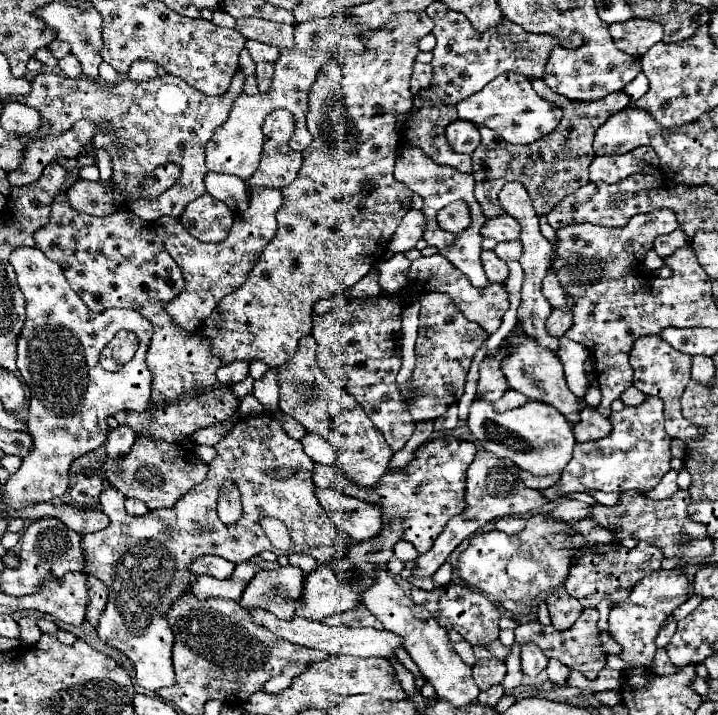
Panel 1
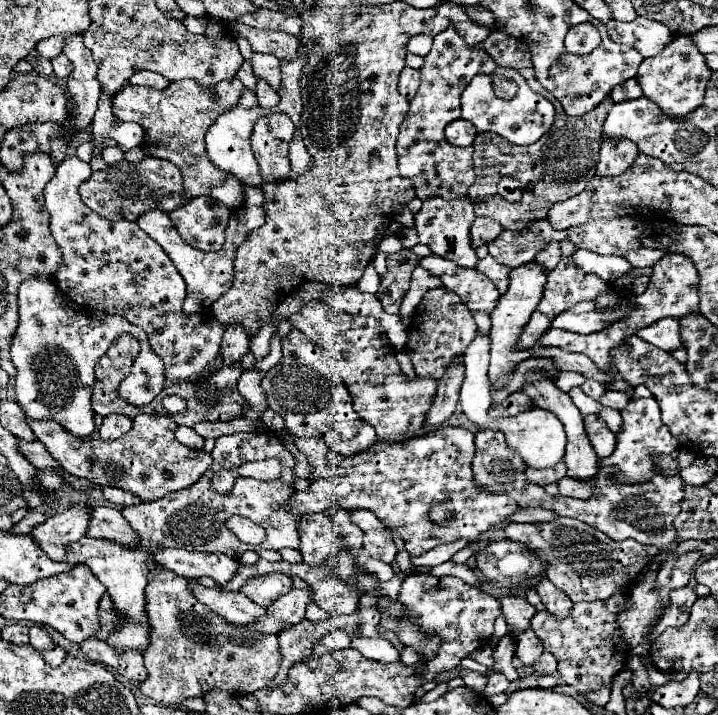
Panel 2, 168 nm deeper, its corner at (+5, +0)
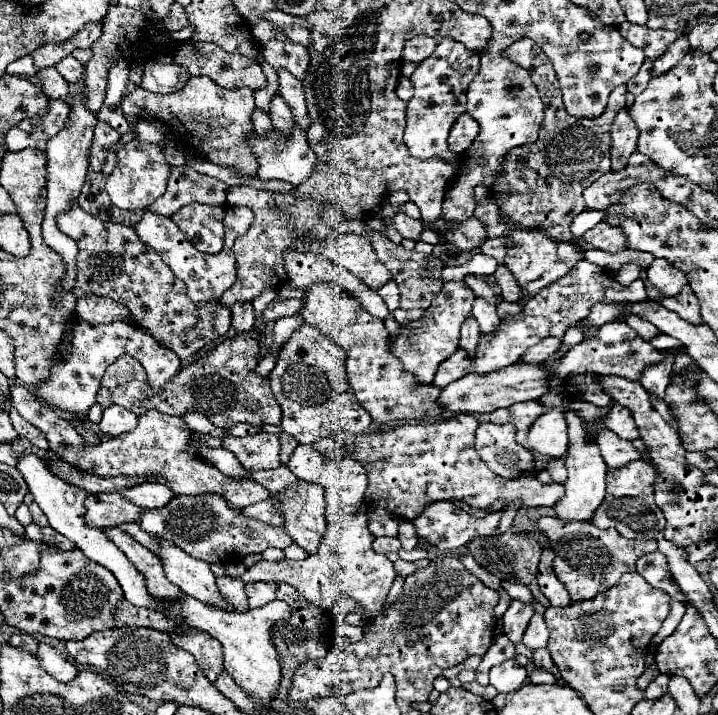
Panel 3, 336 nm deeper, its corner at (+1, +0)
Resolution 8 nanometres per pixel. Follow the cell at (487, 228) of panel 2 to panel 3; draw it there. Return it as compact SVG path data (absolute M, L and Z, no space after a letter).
M472 216L470 220L458 224L456 228L448 228L442 218L438 218L436 222L432 222L430 226L432 226L436 232L442 232L442 234L446 236L446 240L450 240L450 242L452 242L458 250L462 250L462 252L472 252L472 250L476 250L476 248L482 246L482 242L488 238L484 224L482 224L478 218L474 218L474 216Z

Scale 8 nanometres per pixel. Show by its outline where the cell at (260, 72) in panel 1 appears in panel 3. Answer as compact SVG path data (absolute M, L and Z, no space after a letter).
M274 94L272 96L272 102L270 102L270 110L268 110L268 116L274 124L276 130L280 130L282 134L286 134L290 128L292 128L292 112L290 112L290 106L286 104L286 100L280 96L280 94Z

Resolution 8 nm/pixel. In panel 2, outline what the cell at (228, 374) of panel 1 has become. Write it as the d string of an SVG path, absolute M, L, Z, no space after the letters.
M230 324L224 332L222 346L220 346L224 364L230 366L234 362L240 362L242 356L248 352L248 346L250 346L250 340L248 340L246 328L242 324Z

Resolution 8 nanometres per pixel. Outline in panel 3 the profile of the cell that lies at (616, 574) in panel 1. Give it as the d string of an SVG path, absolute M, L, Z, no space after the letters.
M542 516L538 518L536 526L538 532L548 538L550 548L558 554L558 558L554 558L552 568L554 574L558 574L558 580L570 592L572 602L588 600L610 590L622 574L636 572L636 560L640 556L656 552L658 548L656 540L628 540L620 536L614 528L602 530L590 522L566 522L558 520L558 516Z

